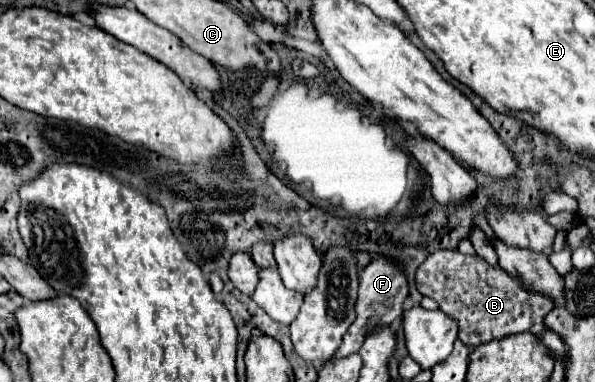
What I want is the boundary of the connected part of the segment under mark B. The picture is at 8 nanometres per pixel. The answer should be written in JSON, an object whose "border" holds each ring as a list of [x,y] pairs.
{"border":[[[437,250],[417,270],[417,290],[439,302],[439,308],[459,322],[459,340],[467,346],[479,346],[495,338],[533,332],[543,334],[543,318],[555,306],[541,294],[529,294],[525,286],[513,282],[499,266],[485,266],[481,256],[461,254],[459,250]]]}

